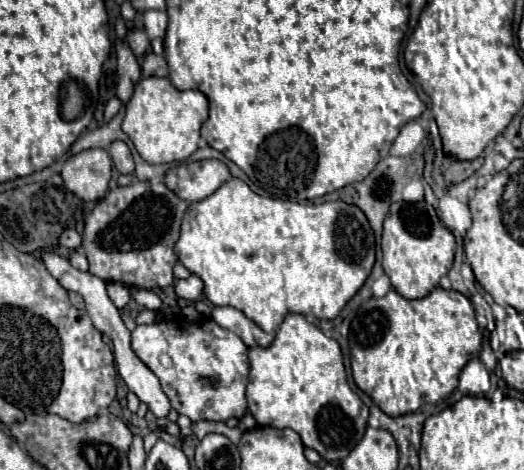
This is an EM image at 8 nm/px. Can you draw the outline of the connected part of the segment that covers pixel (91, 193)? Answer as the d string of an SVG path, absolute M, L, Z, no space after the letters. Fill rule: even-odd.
M86 149L70 157L62 167L66 189L84 201L98 201L106 195L112 177L112 159L106 149Z

